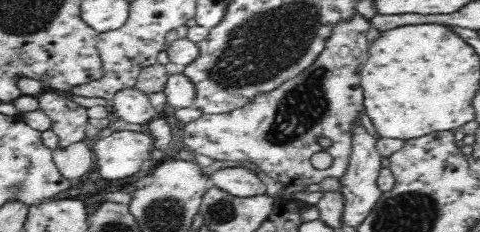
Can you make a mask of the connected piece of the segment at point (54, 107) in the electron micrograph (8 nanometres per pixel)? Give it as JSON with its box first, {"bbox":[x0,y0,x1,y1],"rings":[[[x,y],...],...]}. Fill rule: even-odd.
{"bbox":[39,90,87,147],"rings":[[[46,90],[39,97],[39,109],[51,118],[51,129],[59,137],[59,147],[85,139],[87,108],[73,101],[70,94]]]}

